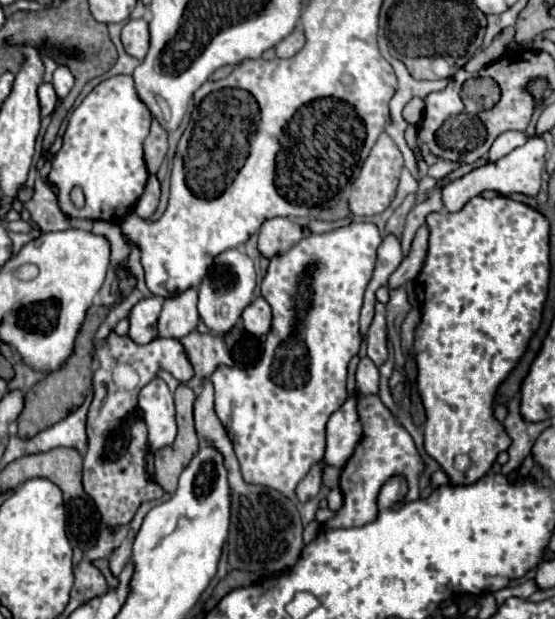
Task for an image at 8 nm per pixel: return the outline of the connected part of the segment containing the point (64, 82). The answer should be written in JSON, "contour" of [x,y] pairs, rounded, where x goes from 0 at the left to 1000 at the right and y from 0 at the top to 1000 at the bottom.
{"contour":[[[103,108],[103,115],[95,118],[95,141],[99,141],[99,150],[106,160],[121,157],[121,150],[132,141],[132,121],[121,108]]]}

